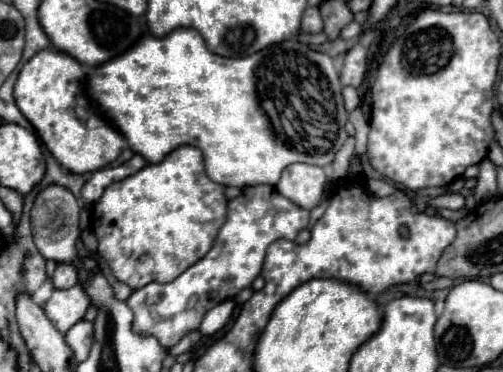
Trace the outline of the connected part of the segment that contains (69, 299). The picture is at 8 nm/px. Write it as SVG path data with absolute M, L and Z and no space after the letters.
M77 282L69 290L53 290L45 304L45 314L55 324L55 328L65 334L73 324L83 320L89 306L91 298L87 296L85 286L83 282Z

